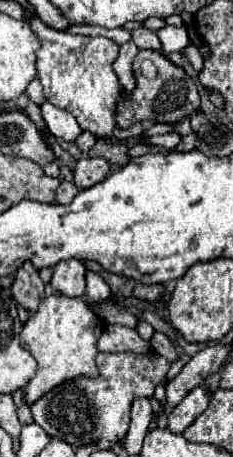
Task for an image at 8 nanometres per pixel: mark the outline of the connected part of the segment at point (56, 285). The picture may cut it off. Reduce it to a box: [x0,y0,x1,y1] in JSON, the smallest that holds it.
[51,259,85,297]

